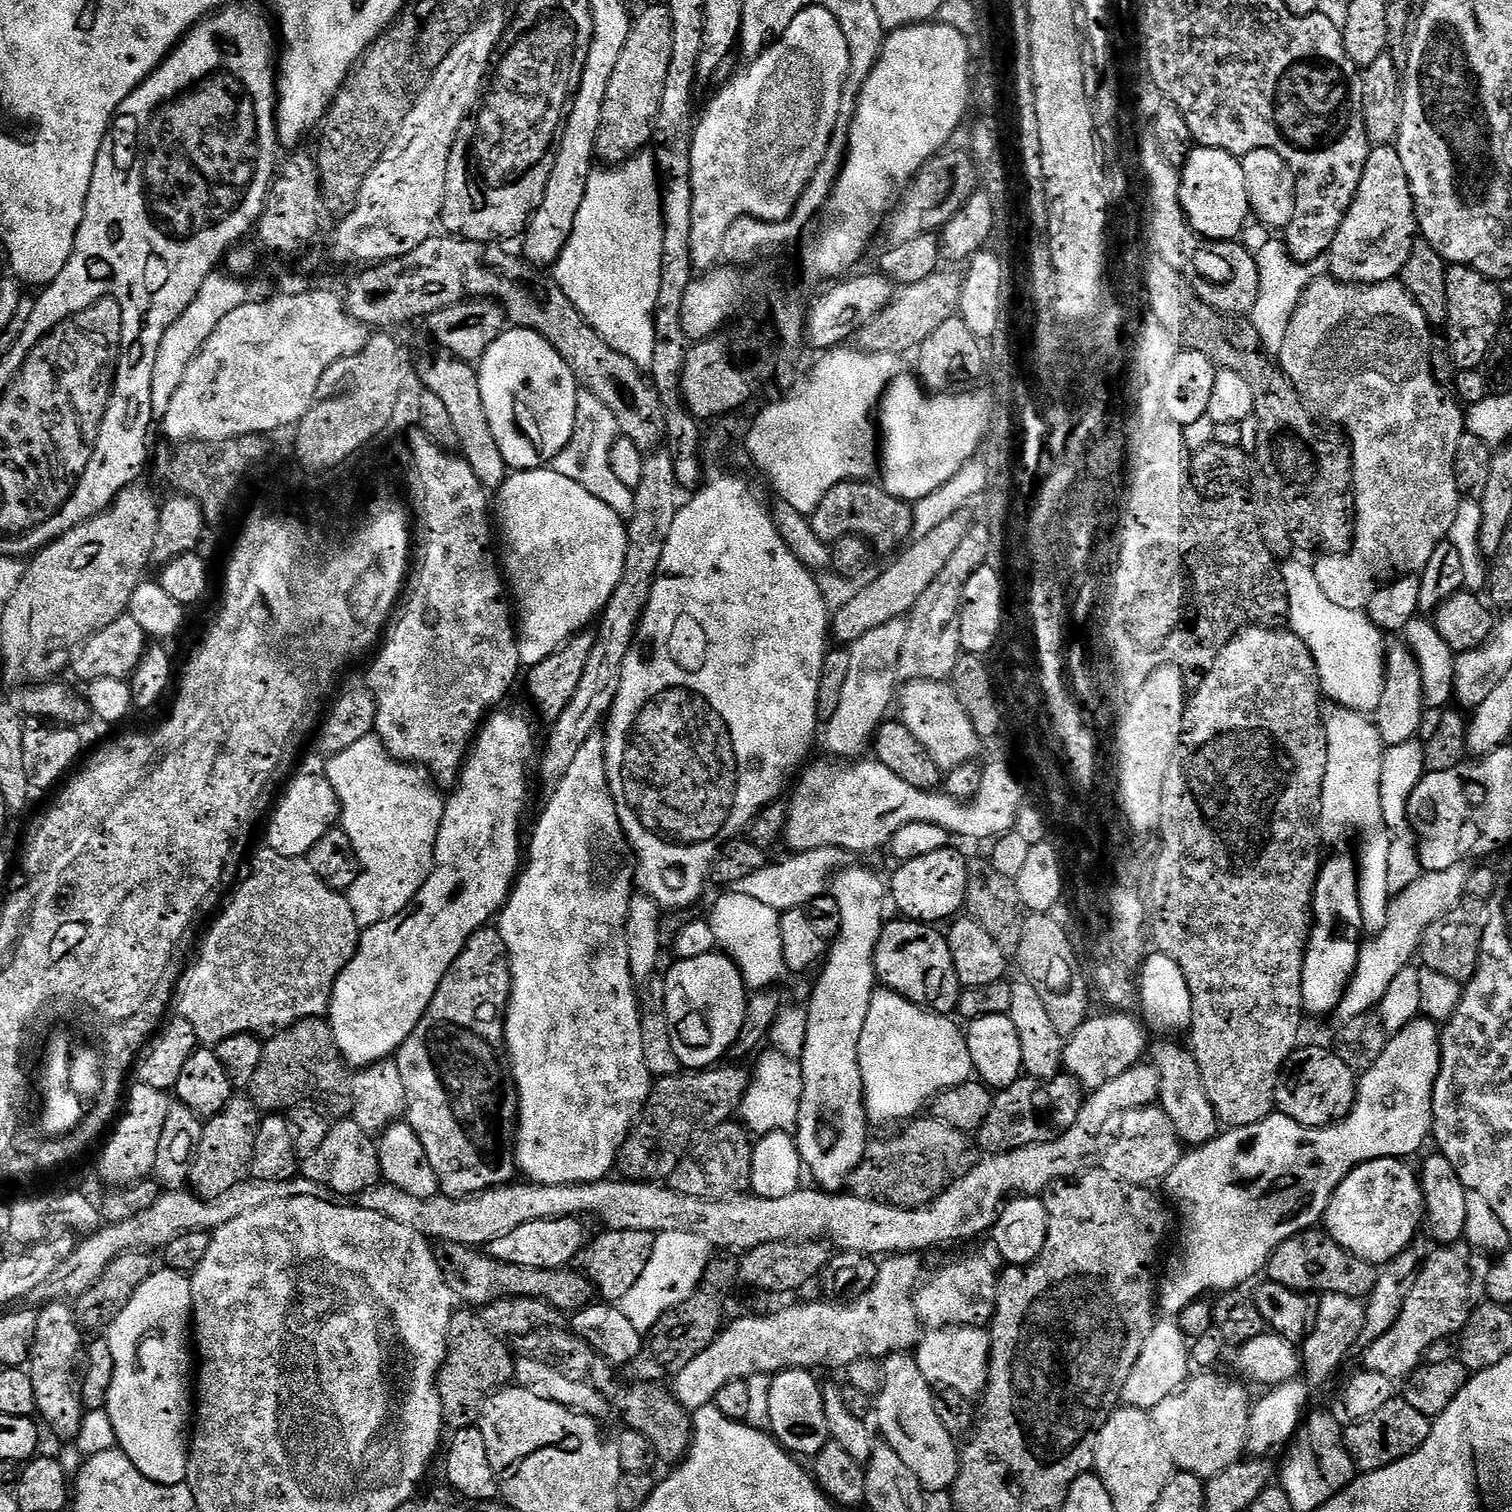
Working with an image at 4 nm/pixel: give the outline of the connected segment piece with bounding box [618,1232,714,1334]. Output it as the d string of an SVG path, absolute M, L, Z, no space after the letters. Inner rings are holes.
M689 1232L659 1233L654 1246L654 1254L650 1254L650 1262L646 1262L646 1270L642 1270L642 1278L638 1278L638 1282L634 1282L634 1290L630 1290L630 1294L626 1294L626 1298L619 1301L618 1304L626 1314L626 1318L630 1318L634 1330L638 1330L641 1334L651 1333L658 1318L662 1318L662 1314L672 1311L682 1302L689 1300L700 1287L700 1279L703 1278L712 1259L714 1259L712 1244L706 1242L706 1238L702 1238L698 1234L690 1234Z

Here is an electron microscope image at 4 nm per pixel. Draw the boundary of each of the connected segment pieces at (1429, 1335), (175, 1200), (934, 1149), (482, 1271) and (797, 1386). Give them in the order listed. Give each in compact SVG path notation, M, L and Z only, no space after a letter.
M1467 1242L1437 1247L1418 1274L1418 1282L1414 1282L1410 1298L1406 1298L1406 1306L1398 1314L1398 1322L1378 1342L1363 1349L1363 1367L1386 1374L1394 1382L1403 1381L1425 1363L1430 1346L1438 1338L1455 1337L1463 1332L1470 1314L1485 1299L1484 1287L1491 1265L1492 1260L1485 1253L1476 1251Z
M245 1178L238 1186L230 1186L230 1190L226 1190L226 1194L222 1194L222 1198L217 1200L203 1200L191 1190L164 1192L150 1210L144 1210L137 1217L121 1224L101 1227L95 1234L81 1239L70 1254L70 1258L60 1264L58 1270L50 1274L46 1282L42 1282L42 1286L32 1291L31 1299L40 1300L39 1302L60 1302L65 1298L79 1298L82 1294L86 1294L86 1290L90 1290L90 1286L94 1286L94 1282L98 1282L98 1278L102 1278L106 1266L110 1266L110 1262L114 1262L114 1258L118 1258L124 1252L153 1250L152 1248L162 1250L170 1242L174 1242L174 1238L187 1232L211 1233L217 1228L226 1226L226 1222L234 1222L234 1218L246 1214L249 1210L258 1210L258 1206L266 1206L275 1200L289 1200L303 1196L331 1201L334 1193L318 1182L303 1178L290 1180Z
M916 1118L900 1130L897 1136L885 1140L869 1139L862 1162L852 1171L851 1195L895 1208L921 1208L981 1163L982 1152L977 1141L969 1133L946 1126L946 1122Z
M440 1242L435 1245L435 1256L446 1285L450 1286L455 1299L461 1305L482 1310L488 1304L504 1300L508 1296L525 1296L535 1300L546 1300L553 1309L560 1308L567 1314L593 1303L592 1281L583 1271L575 1272L575 1267L538 1270L534 1266L514 1266L494 1260L480 1248L471 1248L458 1242Z
M787 1368L772 1376L770 1386L771 1435L797 1458L814 1458L822 1446L830 1443L822 1384L812 1376L815 1375L806 1368Z

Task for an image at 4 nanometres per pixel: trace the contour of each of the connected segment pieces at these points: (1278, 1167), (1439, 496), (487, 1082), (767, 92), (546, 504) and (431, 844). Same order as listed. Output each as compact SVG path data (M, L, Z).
M1418 1018L1414 1022L1410 1022L1410 1026L1406 1026L1401 1032L1395 1033L1389 1039L1382 1058L1378 1058L1378 1062L1374 1062L1374 1066L1370 1066L1359 1077L1356 1104L1352 1111L1347 1116L1337 1119L1323 1128L1307 1128L1298 1122L1294 1122L1294 1118L1273 1114L1254 1126L1228 1128L1221 1131L1215 1140L1193 1147L1181 1155L1178 1166L1174 1166L1174 1170L1170 1170L1166 1181L1169 1196L1167 1196L1167 1199L1174 1205L1175 1215L1176 1212L1180 1215L1180 1264L1174 1265L1172 1272L1166 1273L1165 1276L1163 1273L1158 1284L1158 1308L1165 1317L1179 1317L1180 1312L1190 1306L1193 1301L1207 1297L1209 1295L1207 1292L1216 1292L1215 1294L1230 1292L1234 1288L1247 1285L1247 1280L1254 1279L1259 1272L1261 1275L1267 1269L1272 1251L1282 1242L1286 1242L1286 1238L1290 1238L1299 1232L1305 1232L1323 1221L1324 1211L1330 1206L1330 1198L1334 1194L1334 1190L1338 1190L1341 1182L1359 1164L1365 1164L1371 1160L1381 1160L1382 1158L1409 1158L1408 1156L1414 1155L1425 1141L1429 1141L1432 1134L1432 1091L1440 1069L1440 1034L1441 1029L1438 1027L1437 1021L1427 1018Z
M1325 278L1316 280L1304 292L1304 298L1296 308L1296 313L1290 324L1290 330L1286 334L1286 342L1278 353L1278 364L1287 375L1288 380L1296 388L1301 398L1320 400L1320 404L1328 404L1332 408L1332 416L1336 420L1344 420L1348 424L1348 443L1356 447L1356 484L1359 489L1356 493L1356 535L1352 537L1352 547L1343 554L1330 554L1324 560L1315 561L1314 567L1318 586L1326 593L1326 598L1345 610L1363 612L1368 603L1380 590L1405 577L1419 577L1423 572L1426 562L1438 550L1438 546L1448 540L1450 530L1454 526L1454 518L1458 515L1458 506L1461 502L1461 494L1458 490L1458 482L1454 478L1454 454L1458 454L1458 442L1466 435L1466 416L1461 405L1451 395L1448 396L1440 389L1436 376L1432 373L1432 332L1426 314L1414 302L1414 298L1405 290L1399 279L1387 280L1381 284L1341 284L1339 280Z
M485 926L480 928L466 942L462 954L446 970L446 978L442 978L442 986L438 986L438 994L428 1007L428 1013L418 1022L418 1026L406 1038L394 1057L398 1070L402 1073L402 1082L406 1085L406 1102L408 1110L406 1123L412 1127L414 1134L418 1134L418 1142L426 1150L426 1158L430 1158L430 1166L434 1166L434 1174L438 1174L440 1192L445 1196L475 1196L478 1192L484 1192L487 1188L502 1188L505 1184L511 1184L517 1179L518 1165L514 1151L514 1141L520 1115L520 1098L516 1094L516 1084L512 1080L509 1061L506 1059L506 1045L504 1043L504 1013L508 1010L508 999L512 993L512 967L508 961L506 942L502 942L499 931L495 927Z
M807 8L797 14L783 36L763 56L751 61L748 68L713 98L692 134L690 250L692 267L700 274L713 271L721 263L726 234L739 221L751 218L756 222L788 222L793 219L808 183L820 167L825 167L824 159L832 148L832 135L840 124L840 111L846 101L846 81L852 72L852 59L838 18L834 18L830 10Z
M552 466L535 468L533 472L513 471L500 487L498 499L498 536L504 539L502 572L511 599L518 609L520 663L524 666L541 664L559 652L573 636L585 631L589 627L588 623L592 619L593 623L603 613L612 595L618 590L626 566L626 520L610 506L606 506L606 502L594 498L590 490L558 474Z
M375 734L362 738L362 742L354 742L350 750L339 752L327 762L326 775L340 803L344 833L350 838L356 857L360 859L360 877L354 886L348 888L346 895L350 910L354 910L354 918L363 930L378 922L386 922L406 910L418 890L422 890L432 872L432 859L446 800L444 796L440 797L441 789L434 783L427 768L395 760L384 751L384 744Z

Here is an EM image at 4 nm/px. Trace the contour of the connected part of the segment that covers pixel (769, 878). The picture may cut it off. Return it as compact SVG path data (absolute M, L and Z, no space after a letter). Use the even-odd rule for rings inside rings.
M822 847L813 851L795 853L788 857L790 858L776 864L767 863L762 870L732 884L731 891L755 898L758 902L765 903L766 906L780 913L790 909L804 908L813 899L827 893L837 873L855 867L860 860L859 853L840 847Z

